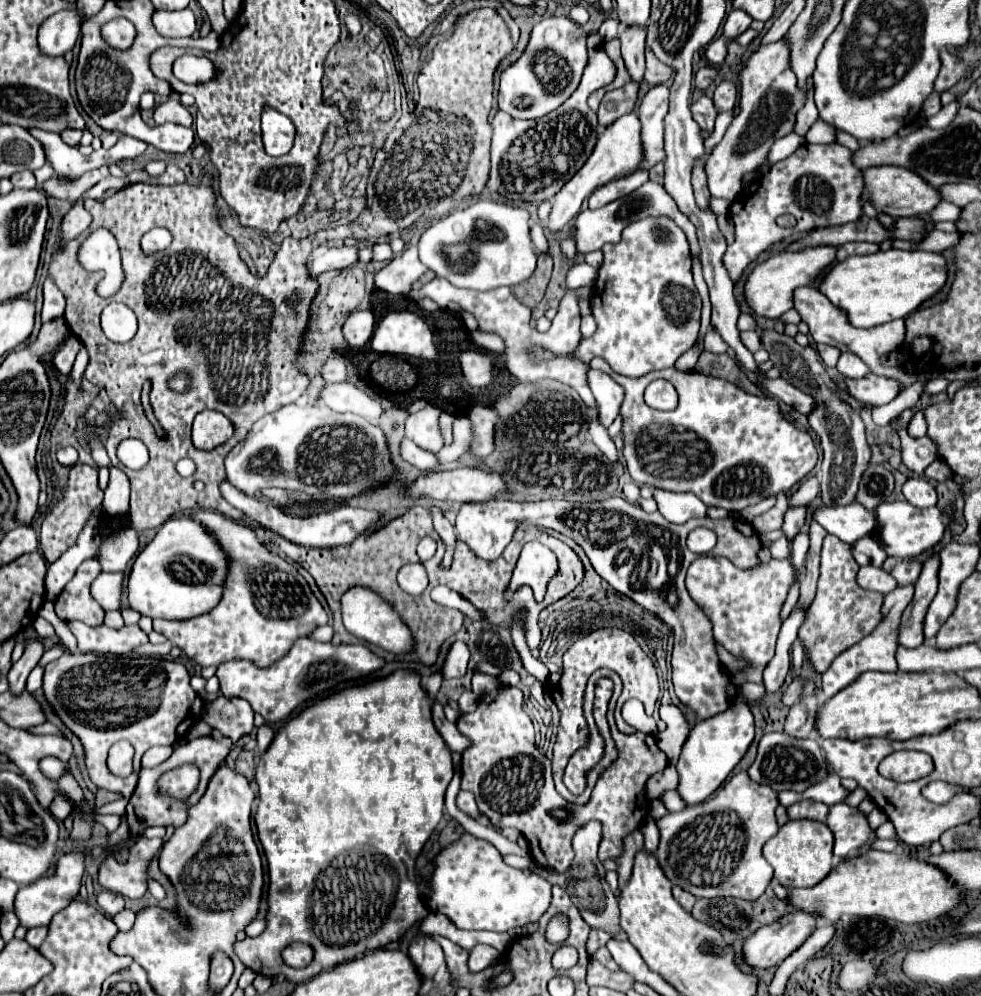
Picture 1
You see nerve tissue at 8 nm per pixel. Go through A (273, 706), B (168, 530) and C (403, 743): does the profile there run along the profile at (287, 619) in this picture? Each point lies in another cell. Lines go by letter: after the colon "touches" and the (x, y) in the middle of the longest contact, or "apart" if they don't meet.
A: touches (263, 665)
B: touches (223, 578)
C: apart

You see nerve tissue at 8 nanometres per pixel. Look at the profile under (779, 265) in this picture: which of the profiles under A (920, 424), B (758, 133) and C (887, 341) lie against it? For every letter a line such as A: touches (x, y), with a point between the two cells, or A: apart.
A: apart
B: apart
C: touches (795, 288)

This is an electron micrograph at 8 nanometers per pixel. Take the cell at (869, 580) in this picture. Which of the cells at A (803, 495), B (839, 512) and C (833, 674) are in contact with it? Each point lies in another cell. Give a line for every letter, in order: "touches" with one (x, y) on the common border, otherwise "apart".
A: apart
B: apart
C: touches (891, 590)

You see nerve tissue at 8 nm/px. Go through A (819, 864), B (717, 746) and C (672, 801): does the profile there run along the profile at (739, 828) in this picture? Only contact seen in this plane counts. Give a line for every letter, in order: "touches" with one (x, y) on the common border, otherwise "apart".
A: touches (766, 859)
B: touches (709, 796)
C: touches (677, 810)

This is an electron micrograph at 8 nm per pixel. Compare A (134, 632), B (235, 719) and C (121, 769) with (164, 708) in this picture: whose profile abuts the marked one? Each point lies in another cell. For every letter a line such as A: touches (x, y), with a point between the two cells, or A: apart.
A: touches (104, 654)
B: touches (201, 710)
C: touches (131, 760)

